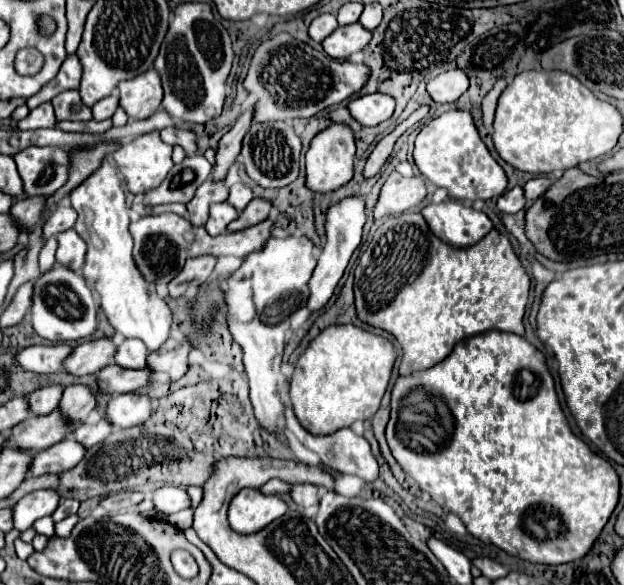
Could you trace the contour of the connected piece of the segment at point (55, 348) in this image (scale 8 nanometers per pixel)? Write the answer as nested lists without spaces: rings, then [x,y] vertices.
[[[66,343],[56,345],[32,345],[16,355],[18,363],[32,373],[56,373],[64,367],[64,359],[72,355],[74,347]]]

